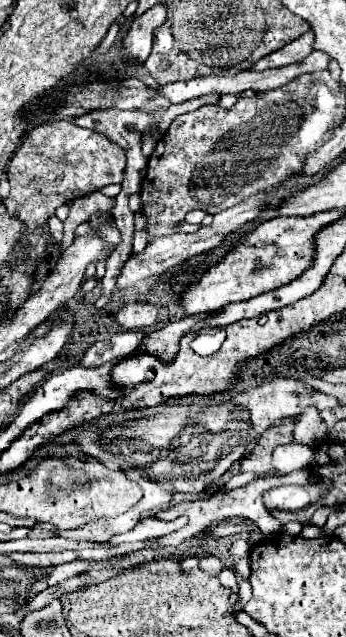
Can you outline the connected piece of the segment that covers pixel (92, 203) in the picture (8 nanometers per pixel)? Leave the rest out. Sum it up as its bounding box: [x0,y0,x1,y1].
[61,192,115,250]

